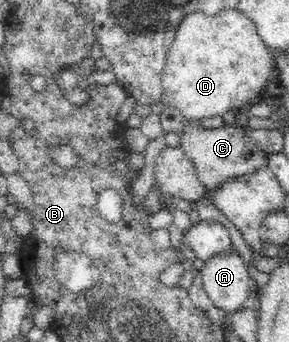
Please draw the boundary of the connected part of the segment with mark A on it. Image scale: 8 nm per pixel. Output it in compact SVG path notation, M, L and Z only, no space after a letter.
M236 249L220 252L200 270L203 288L211 300L210 306L235 314L245 307L250 297L250 274L246 262Z

